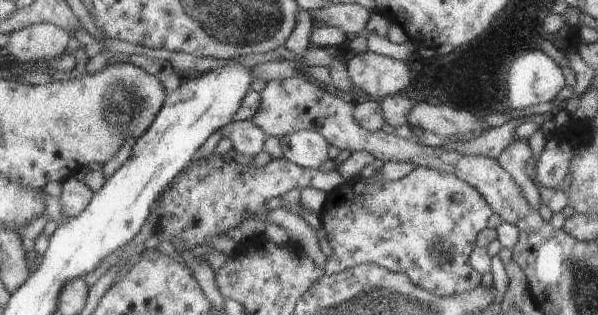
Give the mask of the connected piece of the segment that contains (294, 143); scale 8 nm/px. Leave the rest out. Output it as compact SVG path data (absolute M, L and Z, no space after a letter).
M302 130L282 139L287 160L304 168L320 170L322 165L332 160L326 136L314 130Z

